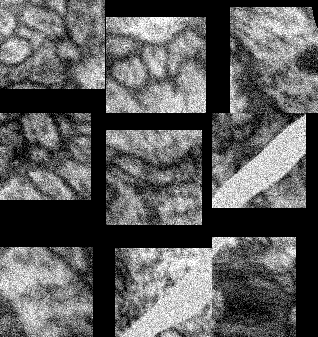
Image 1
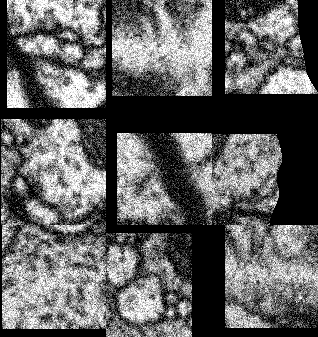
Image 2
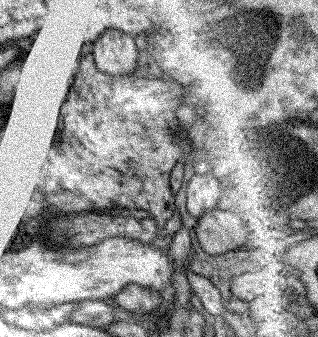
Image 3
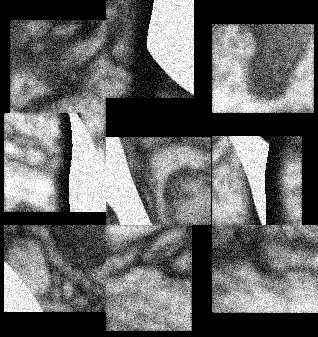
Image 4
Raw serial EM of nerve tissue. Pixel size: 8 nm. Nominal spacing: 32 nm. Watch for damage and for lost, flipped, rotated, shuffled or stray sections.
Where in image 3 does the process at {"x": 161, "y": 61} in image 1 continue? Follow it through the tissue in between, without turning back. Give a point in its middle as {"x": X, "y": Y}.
{"x": 95, "y": 313}

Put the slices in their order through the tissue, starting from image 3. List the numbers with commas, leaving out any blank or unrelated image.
3, 4, 2, 1

